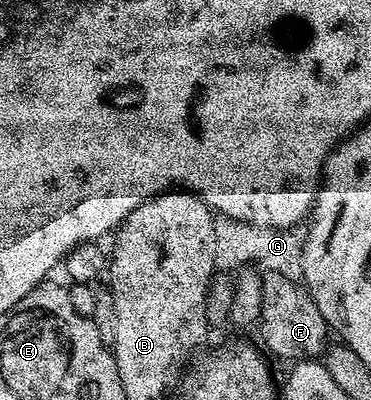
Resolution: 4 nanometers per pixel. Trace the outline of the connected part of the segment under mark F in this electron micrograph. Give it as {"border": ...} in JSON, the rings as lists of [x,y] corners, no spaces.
{"border":[[[269,277],[265,282],[265,303],[263,304],[265,321],[265,346],[270,354],[282,357],[288,363],[317,359],[326,352],[325,336],[330,336],[331,330],[326,325],[319,307],[310,300],[304,300],[296,294],[293,286],[281,277]]]}

